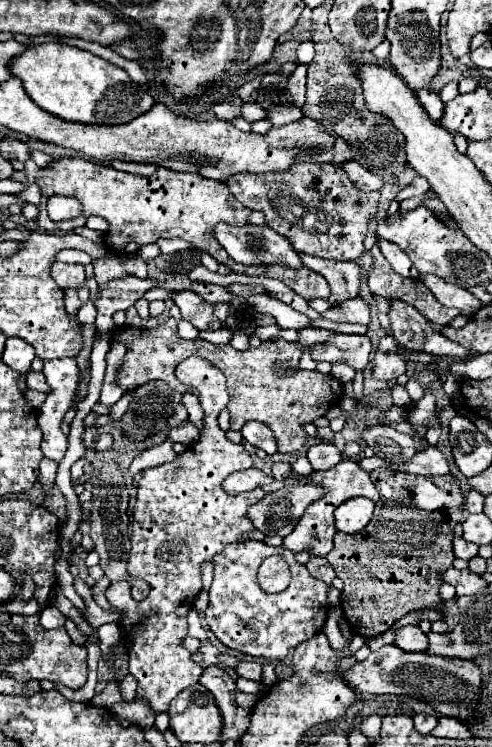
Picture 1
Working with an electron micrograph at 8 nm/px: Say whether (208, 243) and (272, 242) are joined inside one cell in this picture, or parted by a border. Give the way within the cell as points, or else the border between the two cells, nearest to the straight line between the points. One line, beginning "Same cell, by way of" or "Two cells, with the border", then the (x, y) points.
Two cells, with the border (248, 223), (245, 225), (232, 225), (221, 222), (215, 226), (214, 233), (219, 244), (235, 262), (245, 266), (254, 266)

